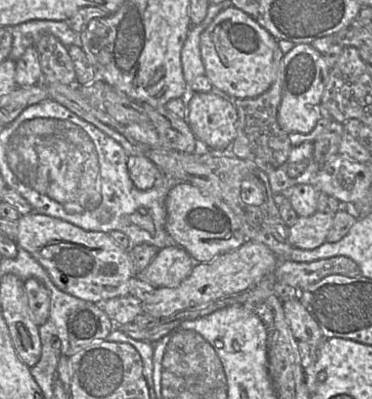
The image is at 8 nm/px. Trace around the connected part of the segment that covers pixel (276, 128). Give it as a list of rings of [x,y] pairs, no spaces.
[[[276,39],[275,42],[276,47],[274,56],[276,62],[276,75],[272,85],[266,92],[255,98],[239,99],[216,88],[211,90],[211,93],[232,103],[237,110],[237,135],[228,152],[241,159],[254,162],[267,174],[287,162],[289,153],[293,147],[288,133],[286,133],[278,123],[278,109],[282,99],[280,63],[285,54],[283,54],[278,47],[278,41]]]

